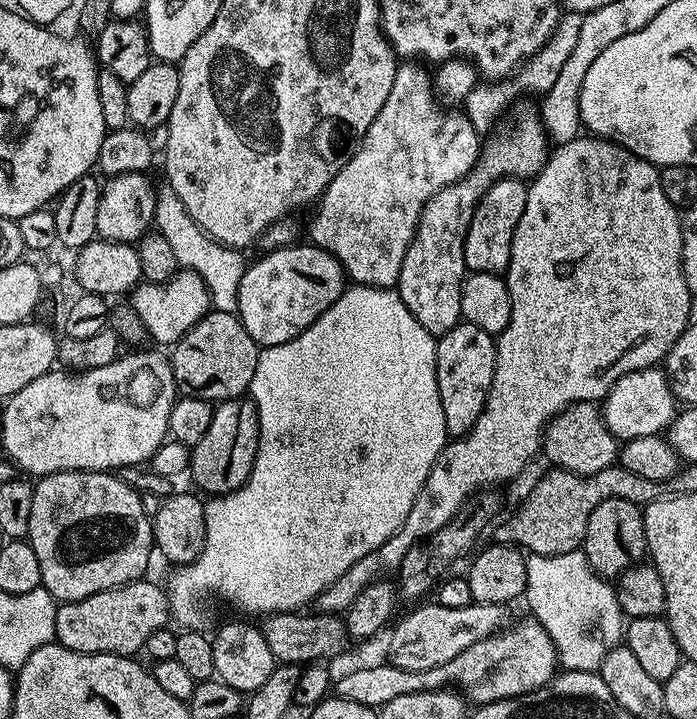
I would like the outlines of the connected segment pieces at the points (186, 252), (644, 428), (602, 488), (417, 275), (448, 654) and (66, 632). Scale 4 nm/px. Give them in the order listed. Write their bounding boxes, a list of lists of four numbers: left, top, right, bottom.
[[154,188,246,313],[602,366,678,441],[495,466,662,555],[396,98,550,337],[387,602,512,670],[55,578,170,657]]

